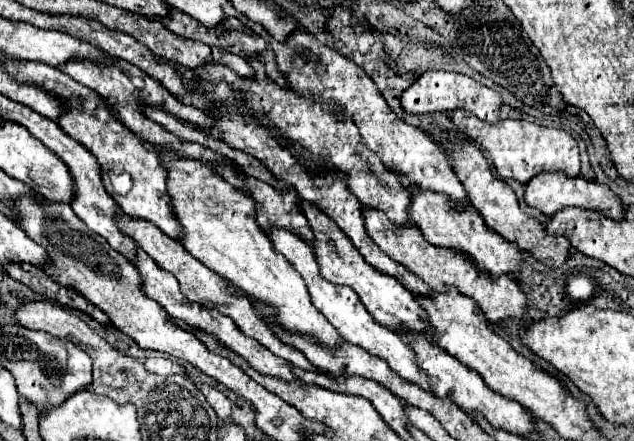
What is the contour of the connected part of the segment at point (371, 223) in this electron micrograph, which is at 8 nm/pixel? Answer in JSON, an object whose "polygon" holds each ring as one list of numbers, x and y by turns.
{"polygon":[[362,207,362,213,364,213,362,217,366,231,372,237,372,241,388,257,402,263,424,283,428,283,430,289,446,291,448,287,456,287,462,295,468,295,478,303,480,311,486,315,490,323,498,323,500,319,508,319,508,317,522,317,526,313,526,295,520,291,516,279,512,279,510,275,508,277,504,275,502,279,490,279,490,275,482,275,482,271,478,271,474,263,470,263,470,259,466,259,460,251,442,251,440,247,426,243,426,239,422,237,416,225,410,223,396,225,388,221,388,217,382,211,372,207]]}

